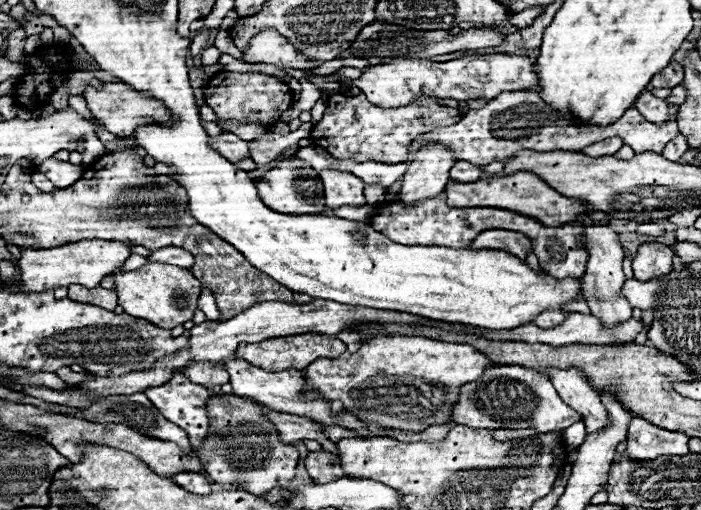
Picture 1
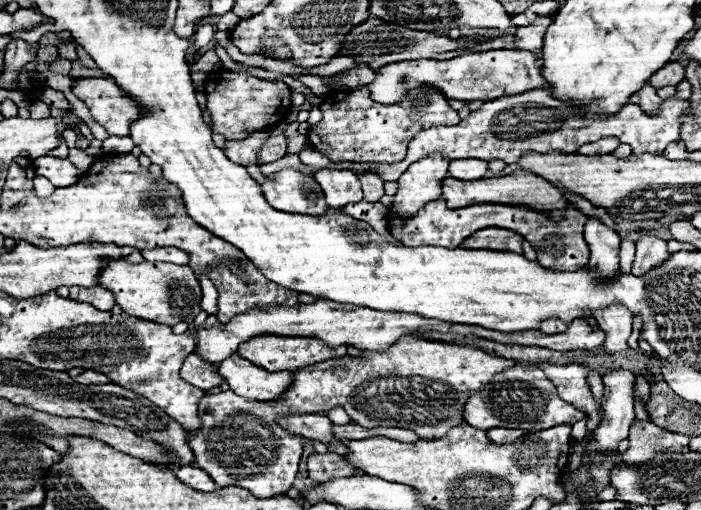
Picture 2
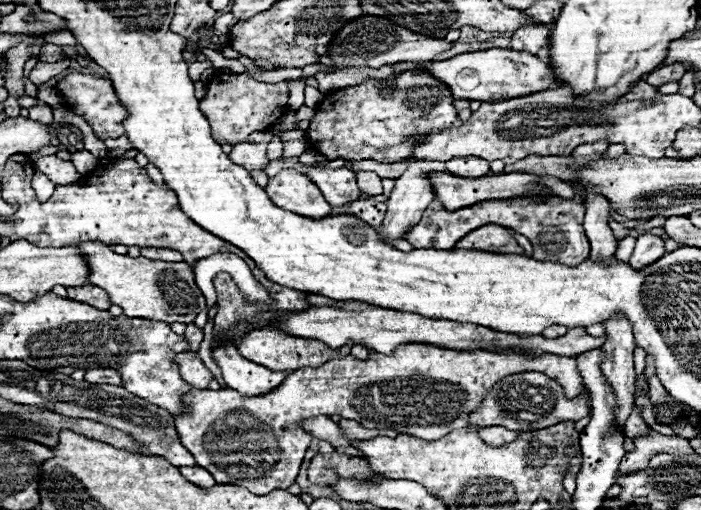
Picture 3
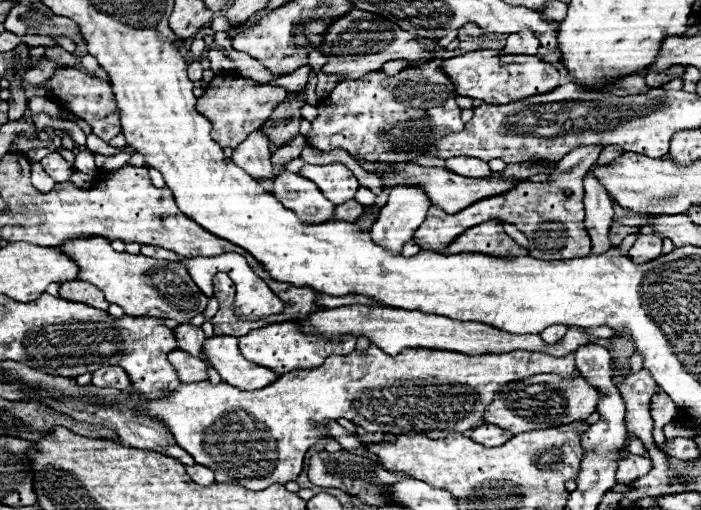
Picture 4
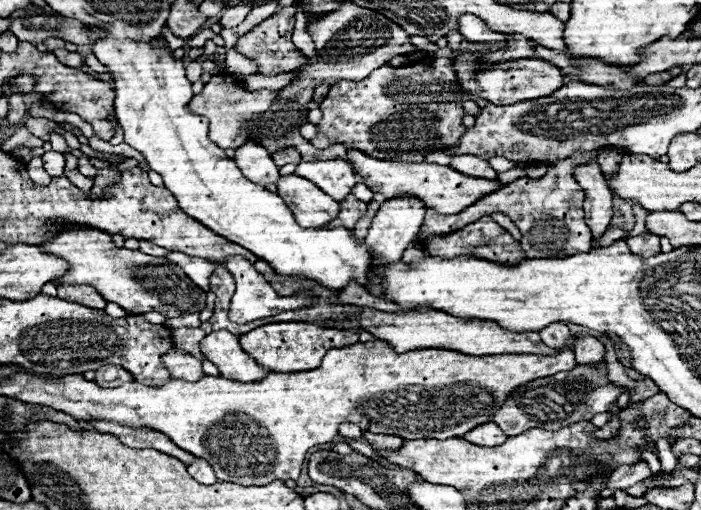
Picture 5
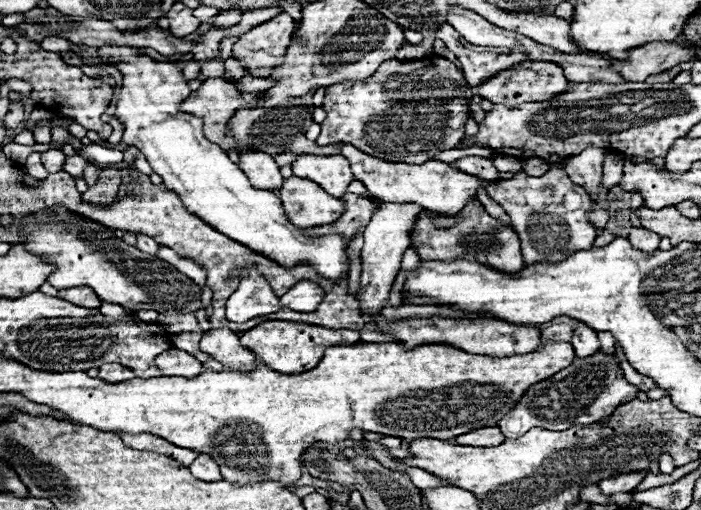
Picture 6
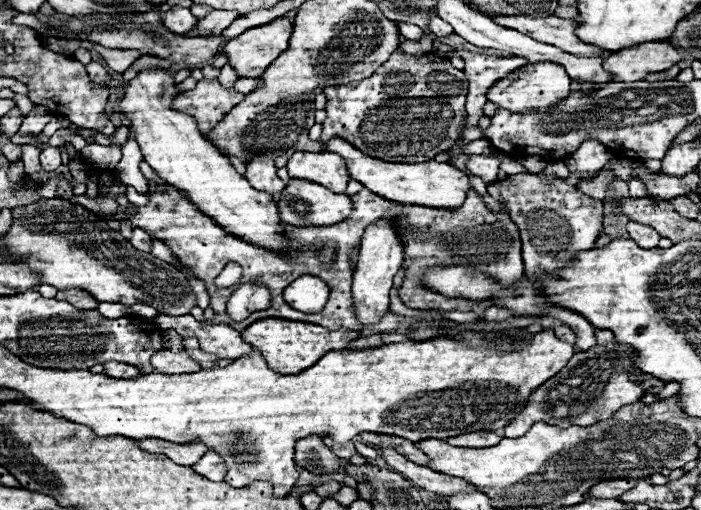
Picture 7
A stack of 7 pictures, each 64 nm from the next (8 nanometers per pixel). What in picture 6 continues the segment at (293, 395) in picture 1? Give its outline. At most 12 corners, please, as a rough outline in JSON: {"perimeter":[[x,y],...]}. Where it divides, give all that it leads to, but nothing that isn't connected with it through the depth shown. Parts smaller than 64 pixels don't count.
{"perimeter":[[228,328],[204,332],[200,350],[224,370],[252,370],[256,354]]}

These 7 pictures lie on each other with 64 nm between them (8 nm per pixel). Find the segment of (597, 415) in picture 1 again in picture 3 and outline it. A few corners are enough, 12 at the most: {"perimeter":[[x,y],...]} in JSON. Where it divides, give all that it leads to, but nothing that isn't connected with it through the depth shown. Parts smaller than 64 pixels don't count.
{"perimeter":[[402,344],[242,396],[192,388],[182,446],[216,484],[296,480],[306,418],[428,440],[472,426],[500,378],[570,398],[576,358]]}

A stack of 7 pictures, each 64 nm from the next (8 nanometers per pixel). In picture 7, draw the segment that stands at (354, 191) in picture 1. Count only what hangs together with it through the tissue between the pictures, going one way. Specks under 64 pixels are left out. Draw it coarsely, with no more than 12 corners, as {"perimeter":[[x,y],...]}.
{"perimeter":[[296,152],[288,174],[342,194],[348,170],[334,152]]}

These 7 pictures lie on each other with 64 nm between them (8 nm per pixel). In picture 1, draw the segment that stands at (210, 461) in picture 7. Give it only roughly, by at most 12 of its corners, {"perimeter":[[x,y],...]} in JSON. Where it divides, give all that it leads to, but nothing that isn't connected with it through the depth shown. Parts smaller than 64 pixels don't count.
{"perimeter":[[174,474],[176,484],[192,494],[210,494],[212,482],[204,474]]}

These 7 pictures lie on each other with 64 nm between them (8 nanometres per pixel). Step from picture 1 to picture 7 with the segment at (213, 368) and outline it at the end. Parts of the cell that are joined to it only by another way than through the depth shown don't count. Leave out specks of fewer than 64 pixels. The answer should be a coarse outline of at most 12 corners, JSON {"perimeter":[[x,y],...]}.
{"perimeter":[[158,350],[150,358],[160,374],[200,370],[186,352]]}

